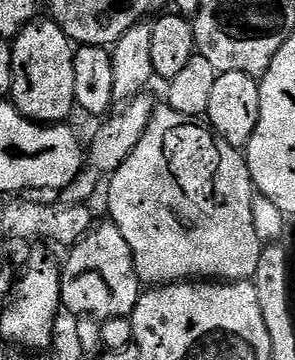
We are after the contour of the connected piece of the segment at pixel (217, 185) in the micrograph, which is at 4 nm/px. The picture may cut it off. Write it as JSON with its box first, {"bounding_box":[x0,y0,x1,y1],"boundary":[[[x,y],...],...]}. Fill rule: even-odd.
{"bounding_box":[106,105,264,285],"boundary":[[[165,105],[159,106],[155,110],[154,114],[151,115],[148,121],[148,129],[144,129],[144,137],[140,141],[140,145],[136,145],[136,149],[132,149],[132,153],[129,157],[116,168],[113,173],[109,176],[108,187],[110,183],[110,192],[106,195],[106,203],[110,206],[110,215],[108,215],[109,222],[116,225],[116,229],[120,229],[120,233],[124,233],[124,241],[128,241],[128,249],[132,249],[132,257],[134,258],[134,268],[138,274],[139,284],[142,285],[165,285],[167,283],[181,283],[183,281],[250,281],[253,280],[254,274],[256,273],[256,265],[260,265],[260,253],[264,246],[262,239],[256,233],[256,225],[252,225],[252,201],[256,194],[256,188],[252,177],[250,176],[250,170],[246,164],[246,156],[241,150],[232,145],[228,145],[228,141],[219,139],[214,134],[213,130],[205,122],[199,121],[198,119],[190,119],[184,113],[176,113],[176,109],[167,107]]]}

